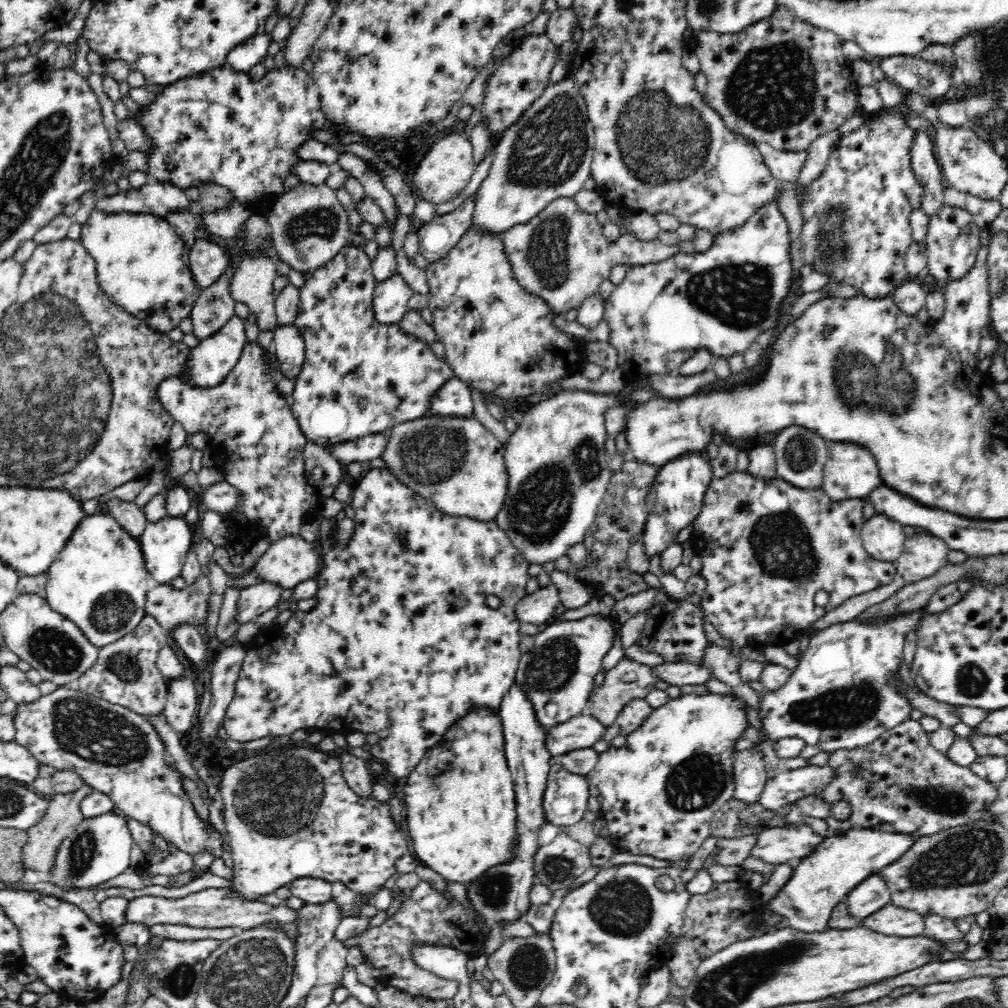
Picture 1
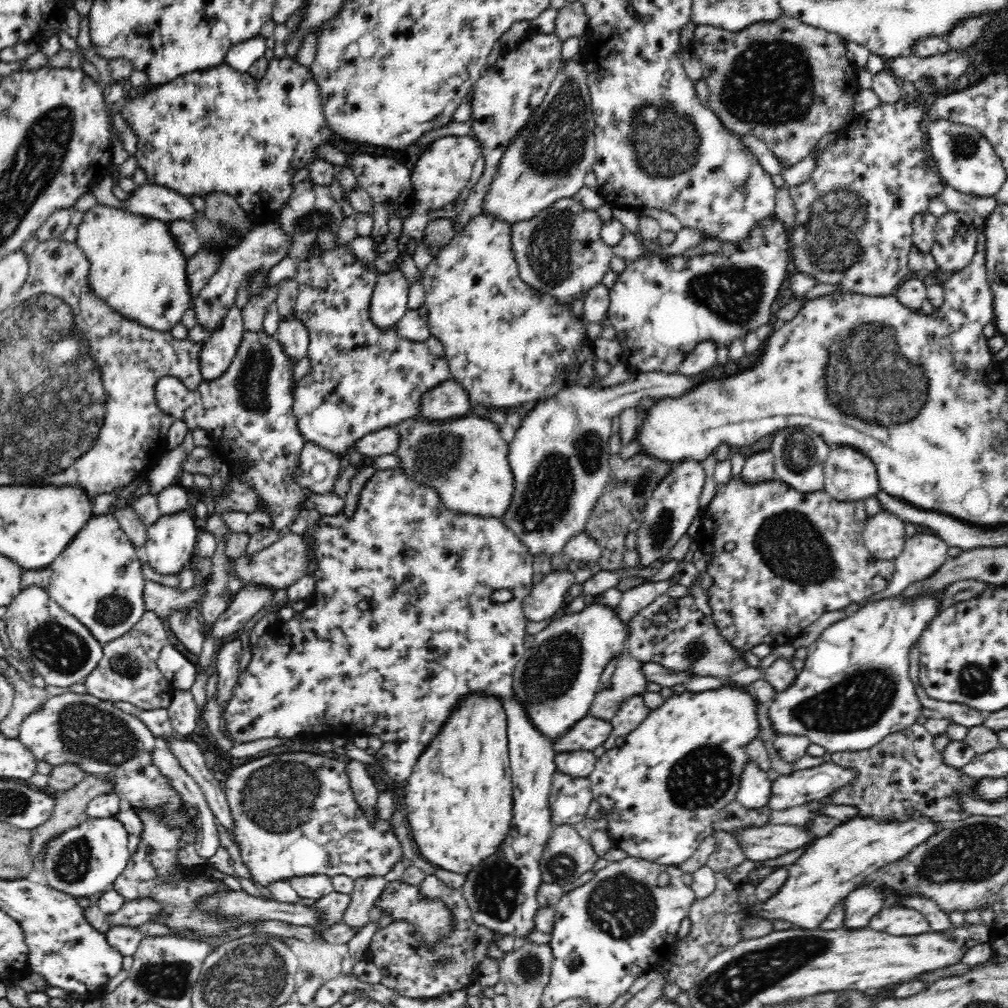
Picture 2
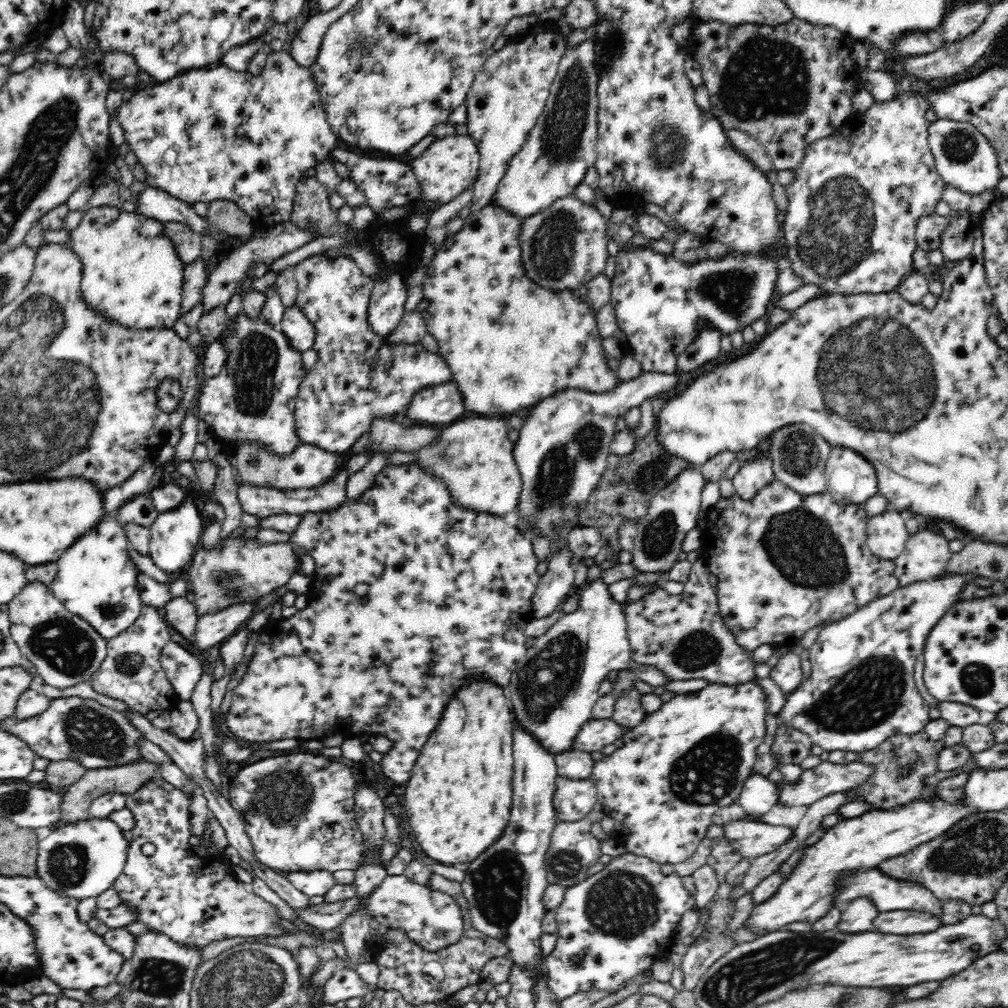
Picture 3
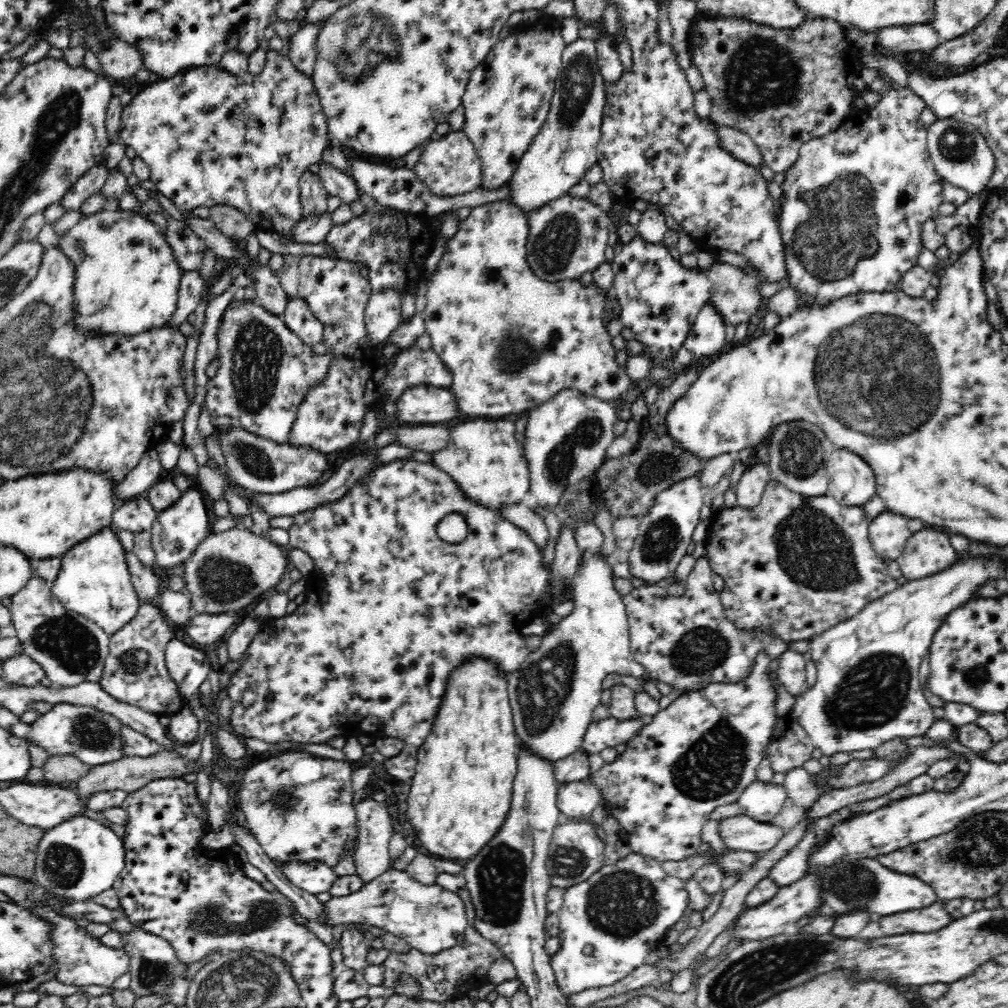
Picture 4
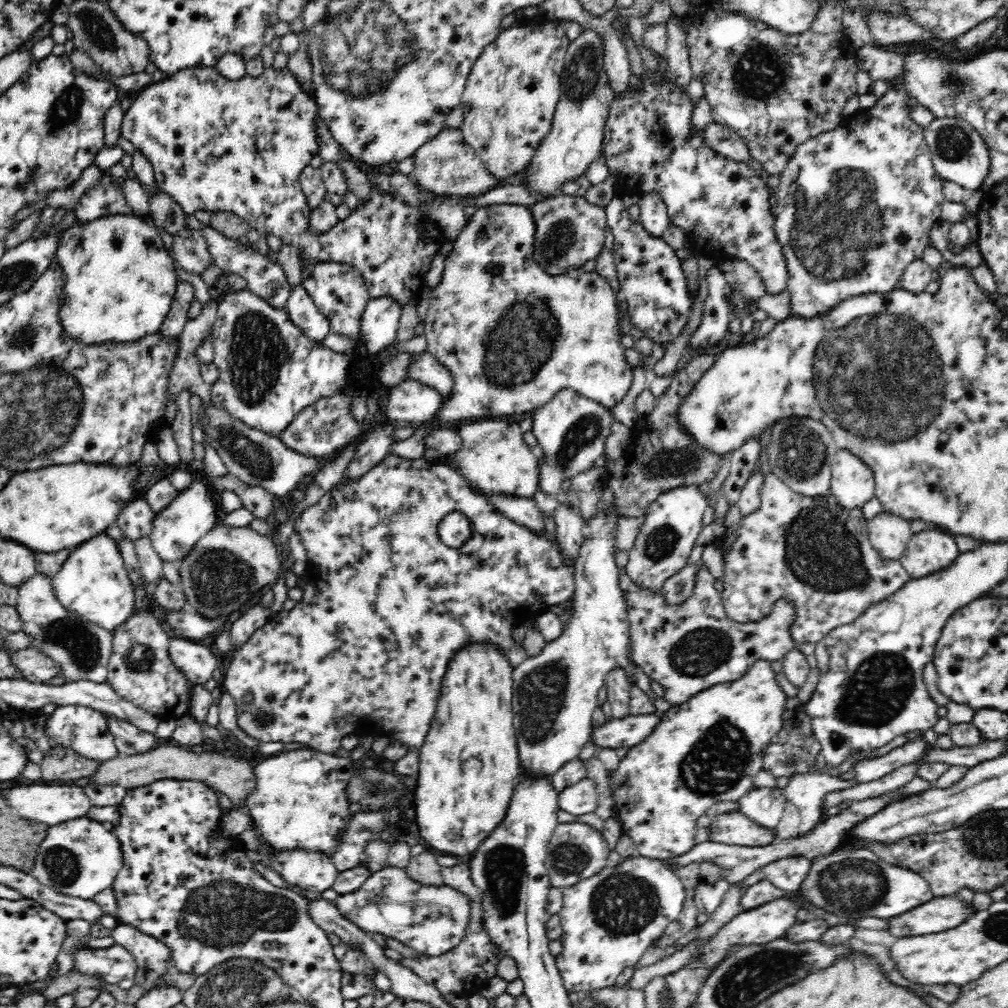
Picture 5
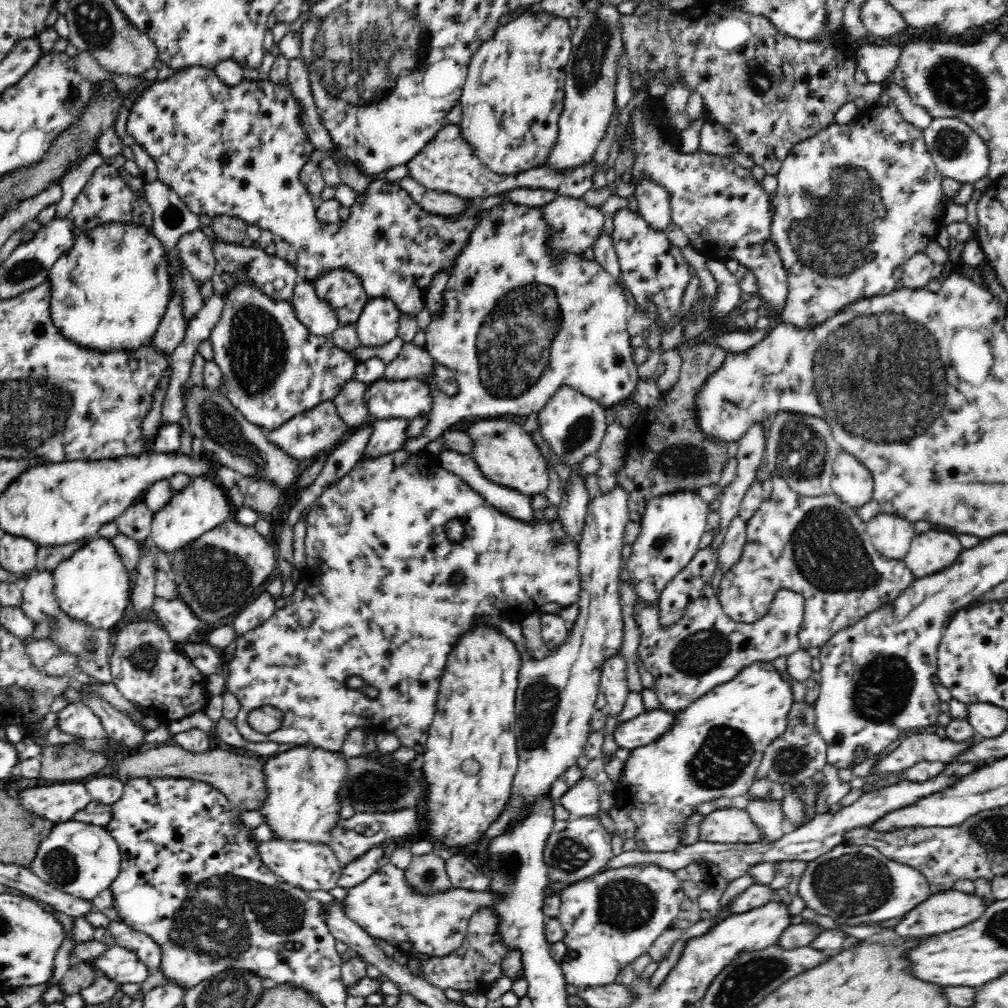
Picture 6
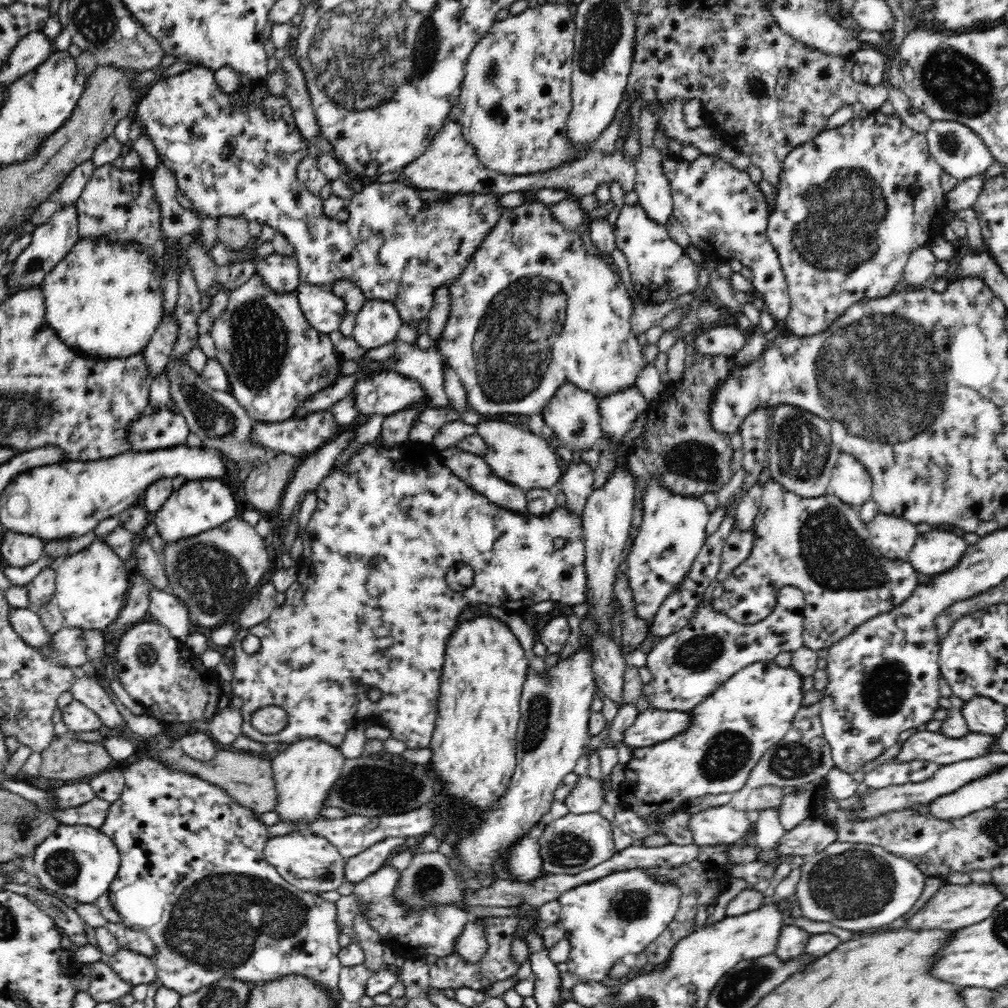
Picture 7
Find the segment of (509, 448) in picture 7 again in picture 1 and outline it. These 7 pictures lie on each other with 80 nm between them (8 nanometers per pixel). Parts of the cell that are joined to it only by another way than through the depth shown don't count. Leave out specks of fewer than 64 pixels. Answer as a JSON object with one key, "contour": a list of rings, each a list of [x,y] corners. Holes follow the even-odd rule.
{"contour":[[[426,414],[393,426],[380,458],[403,485],[451,517],[492,521],[508,490],[505,446],[474,417]]]}

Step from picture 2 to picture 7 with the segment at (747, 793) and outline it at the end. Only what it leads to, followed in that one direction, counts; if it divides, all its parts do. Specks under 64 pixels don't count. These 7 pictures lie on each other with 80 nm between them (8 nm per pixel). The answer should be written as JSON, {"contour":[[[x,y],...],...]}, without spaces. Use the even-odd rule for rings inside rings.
{"contour":[[[766,808],[758,811],[754,829],[754,844],[760,847],[760,861],[772,862],[779,858],[777,847],[787,830],[780,821],[779,808]]]}

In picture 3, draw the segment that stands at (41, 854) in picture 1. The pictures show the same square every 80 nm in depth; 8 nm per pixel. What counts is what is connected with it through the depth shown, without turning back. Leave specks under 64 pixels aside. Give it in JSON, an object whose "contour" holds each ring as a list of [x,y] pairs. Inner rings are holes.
{"contour":[[[136,761],[135,763],[126,766],[115,766],[114,768],[101,768],[94,770],[87,770],[79,782],[72,784],[64,792],[63,800],[60,806],[59,820],[50,829],[56,830],[68,824],[75,824],[76,822],[91,819],[89,806],[91,802],[104,794],[133,794],[141,788],[147,779],[157,777],[159,775],[158,766],[156,763],[150,761]]]}

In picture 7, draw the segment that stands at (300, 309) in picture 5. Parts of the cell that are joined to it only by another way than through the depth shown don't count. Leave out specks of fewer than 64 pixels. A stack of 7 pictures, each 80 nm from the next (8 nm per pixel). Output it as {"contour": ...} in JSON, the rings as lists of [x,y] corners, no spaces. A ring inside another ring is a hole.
{"contour":[[[300,282],[296,296],[309,324],[319,333],[330,335],[338,331],[347,316],[345,304],[325,286]]]}

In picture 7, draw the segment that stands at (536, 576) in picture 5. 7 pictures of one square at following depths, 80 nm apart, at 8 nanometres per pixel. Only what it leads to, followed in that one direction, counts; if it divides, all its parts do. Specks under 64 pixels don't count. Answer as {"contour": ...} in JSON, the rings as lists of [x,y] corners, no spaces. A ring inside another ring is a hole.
{"contour":[[[408,441],[404,446],[390,450],[377,448],[374,444],[366,446],[356,453],[347,465],[326,475],[316,487],[315,494],[317,504],[306,526],[306,533],[301,537],[303,544],[301,557],[304,560],[298,566],[298,579],[285,591],[285,601],[282,605],[277,606],[264,622],[238,631],[232,642],[234,657],[230,684],[233,695],[242,698],[243,702],[240,709],[242,736],[256,742],[286,742],[289,745],[299,740],[318,739],[330,746],[339,747],[350,727],[356,724],[365,725],[372,719],[372,724],[386,727],[390,730],[391,736],[406,744],[406,748],[428,748],[438,716],[439,688],[447,644],[452,633],[460,624],[458,617],[464,611],[480,608],[483,605],[504,608],[506,604],[520,600],[522,596],[524,596],[524,600],[520,602],[520,610],[545,600],[553,600],[570,607],[586,602],[587,576],[582,564],[584,562],[584,539],[582,538],[583,522],[580,515],[570,513],[564,507],[555,507],[551,513],[542,516],[532,515],[529,512],[521,515],[503,509],[476,492],[467,482],[458,478],[443,463],[441,452],[435,450],[430,443]],[[456,562],[464,562],[474,571],[472,586],[468,586],[466,590],[460,592],[452,592],[450,586],[446,584],[446,572]],[[248,634],[254,634],[260,639],[259,649],[252,654],[247,654],[242,649],[242,641]],[[368,688],[380,690],[381,696],[378,701],[372,702],[368,698],[366,695]],[[264,706],[280,706],[286,710],[288,722],[281,731],[265,735],[252,727],[250,716]]]}

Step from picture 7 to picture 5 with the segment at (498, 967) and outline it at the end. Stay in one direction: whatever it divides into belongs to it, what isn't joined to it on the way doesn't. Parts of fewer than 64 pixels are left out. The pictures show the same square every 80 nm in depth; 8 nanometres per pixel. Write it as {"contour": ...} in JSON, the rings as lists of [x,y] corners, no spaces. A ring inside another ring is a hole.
{"contour":[[[461,860],[458,866],[454,866],[453,868],[443,868],[441,873],[442,884],[448,885],[468,897],[471,914],[464,942],[460,946],[454,947],[452,950],[448,950],[448,952],[438,956],[428,956],[419,953],[413,958],[402,957],[392,961],[412,970],[414,974],[423,978],[428,984],[436,987],[440,991],[440,997],[442,998],[447,994],[461,994],[464,996],[478,994],[486,986],[488,980],[496,974],[496,964],[505,956],[492,943],[492,939],[488,937],[488,933],[483,930],[478,889],[474,889],[474,883],[470,879],[470,869],[466,860]]]}

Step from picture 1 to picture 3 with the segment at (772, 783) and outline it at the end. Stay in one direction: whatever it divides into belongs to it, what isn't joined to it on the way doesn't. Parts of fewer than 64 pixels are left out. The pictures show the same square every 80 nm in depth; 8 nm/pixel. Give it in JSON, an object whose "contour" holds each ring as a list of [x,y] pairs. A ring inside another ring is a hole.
{"contour":[[[828,760],[822,761],[818,766],[802,770],[800,780],[796,783],[786,783],[784,780],[777,783],[779,794],[776,806],[810,806],[814,804],[814,801],[821,800],[830,796],[830,794],[849,792],[864,783],[870,777],[870,774],[872,774],[872,769],[864,763],[834,764]]]}

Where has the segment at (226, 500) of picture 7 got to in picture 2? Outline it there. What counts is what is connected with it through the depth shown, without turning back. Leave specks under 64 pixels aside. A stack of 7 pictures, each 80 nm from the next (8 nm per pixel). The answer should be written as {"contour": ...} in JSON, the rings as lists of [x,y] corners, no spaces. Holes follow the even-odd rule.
{"contour":[[[180,511],[178,514],[162,515],[154,524],[146,528],[146,542],[144,546],[148,556],[147,564],[160,575],[178,575],[179,572],[195,560],[197,529],[200,523],[193,513]]]}

